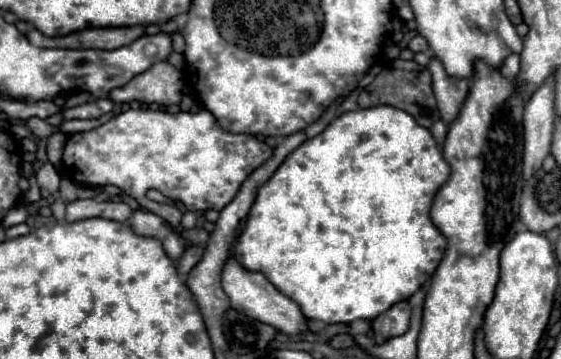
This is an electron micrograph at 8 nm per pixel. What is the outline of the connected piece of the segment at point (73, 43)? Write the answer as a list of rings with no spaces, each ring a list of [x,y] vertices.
[[[129,26],[129,28],[99,28],[99,30],[79,30],[67,36],[49,38],[39,30],[31,28],[27,38],[33,46],[39,48],[103,48],[115,50],[119,46],[127,46],[133,40],[145,34],[143,26]]]

